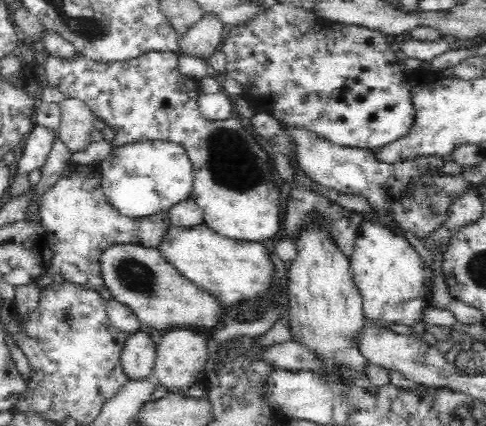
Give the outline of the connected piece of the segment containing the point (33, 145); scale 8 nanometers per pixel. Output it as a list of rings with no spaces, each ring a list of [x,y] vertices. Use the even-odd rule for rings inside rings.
[[[34,125],[27,134],[24,150],[19,155],[18,175],[28,175],[32,170],[38,170],[46,160],[47,152],[52,146],[52,139],[55,134],[41,126]]]

